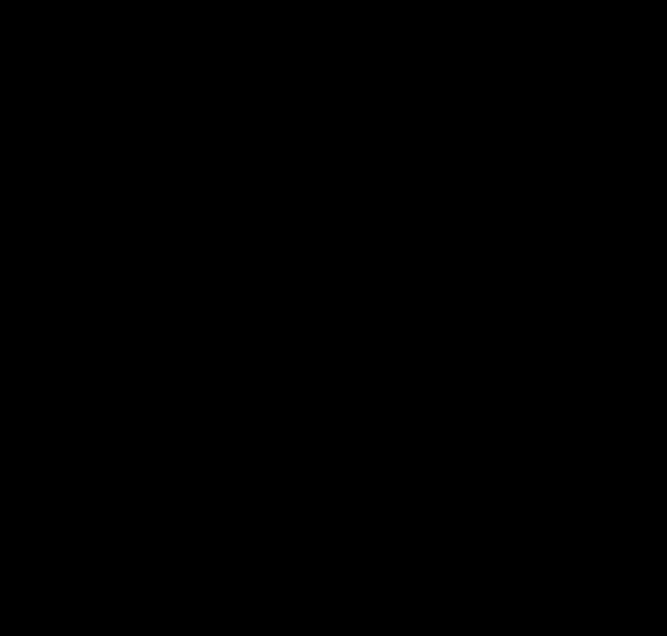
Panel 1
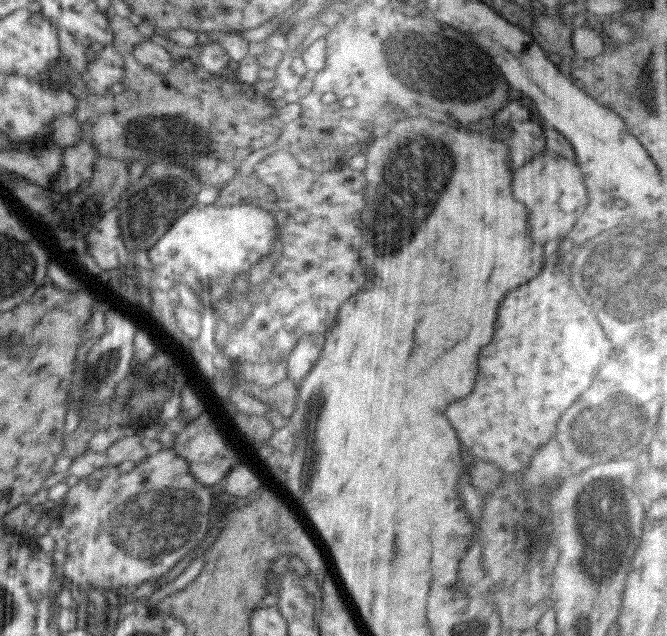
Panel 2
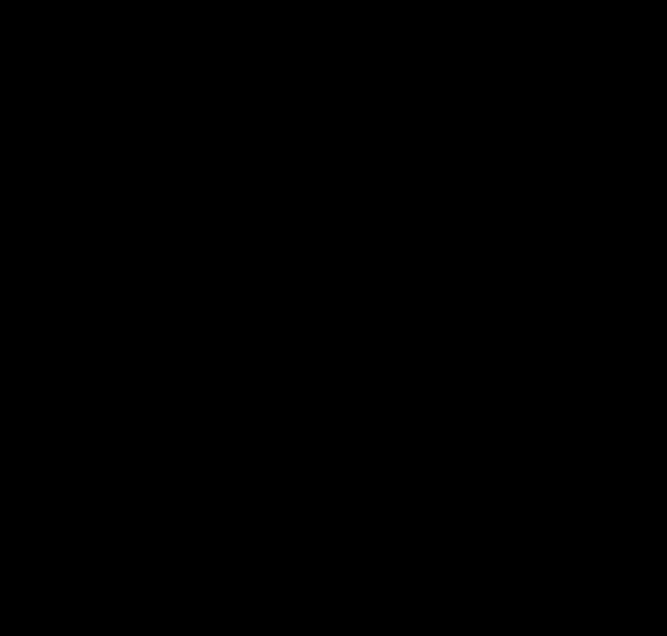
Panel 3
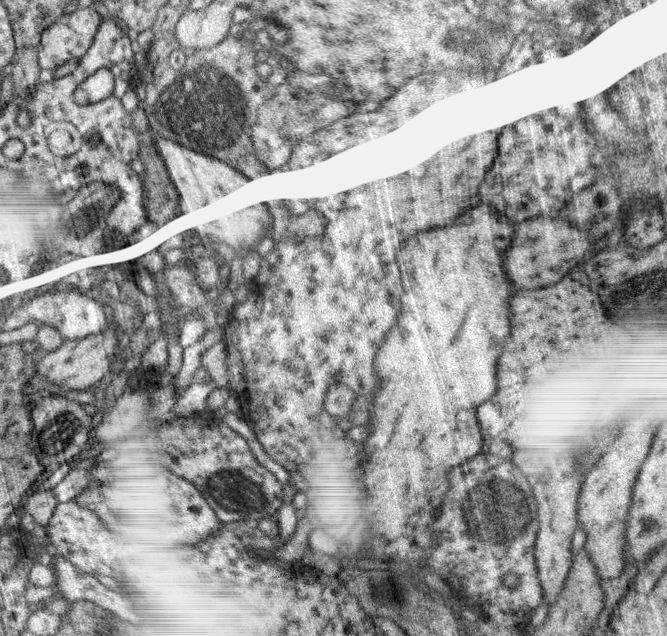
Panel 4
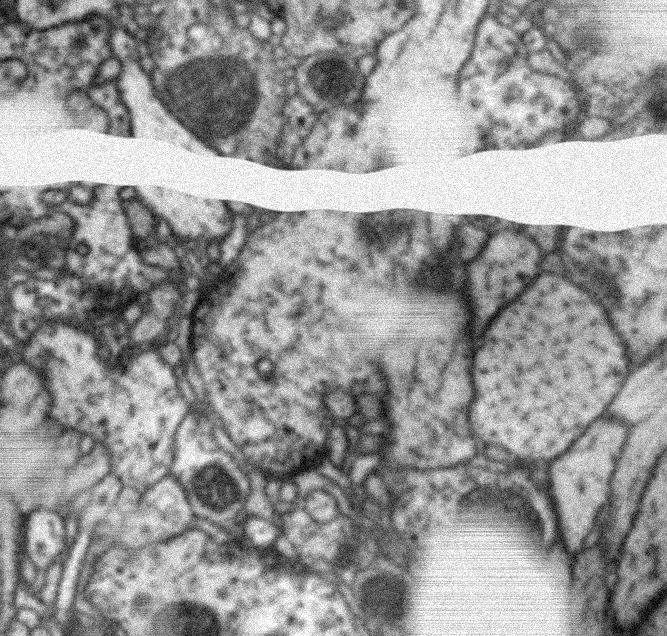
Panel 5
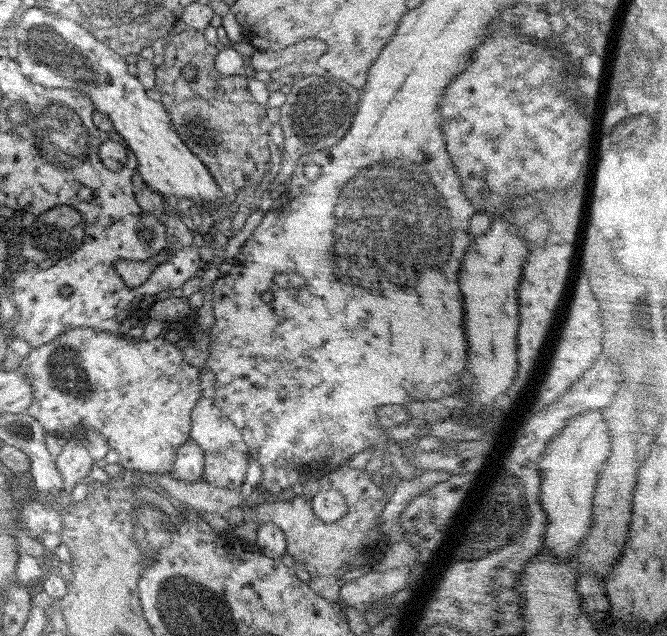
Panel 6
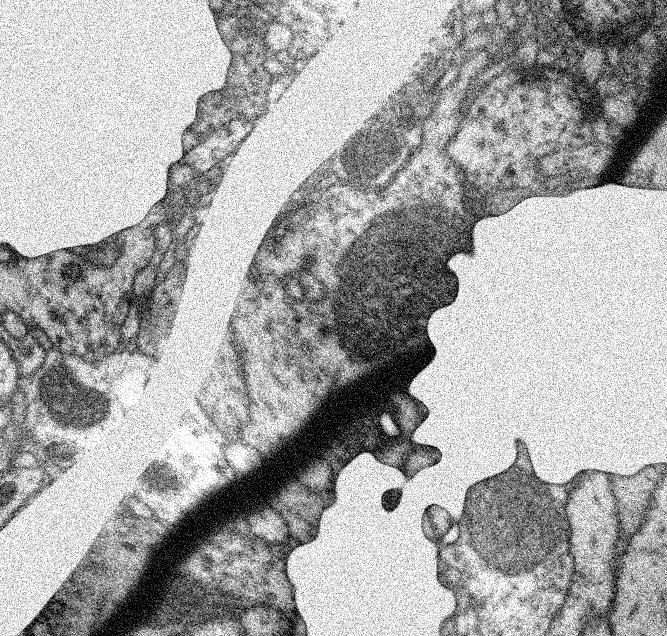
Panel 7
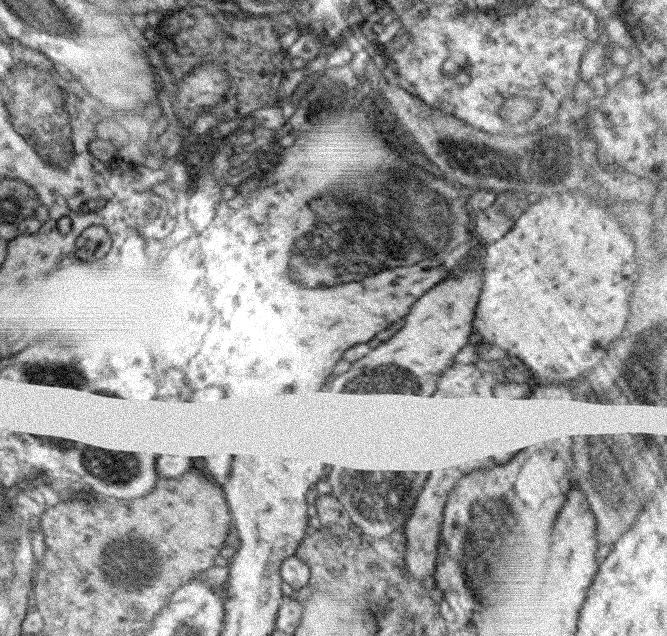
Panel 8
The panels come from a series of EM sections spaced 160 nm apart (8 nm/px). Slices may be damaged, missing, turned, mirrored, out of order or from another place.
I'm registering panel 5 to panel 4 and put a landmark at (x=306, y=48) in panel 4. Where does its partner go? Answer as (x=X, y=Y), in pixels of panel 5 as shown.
(x=319, y=36)

